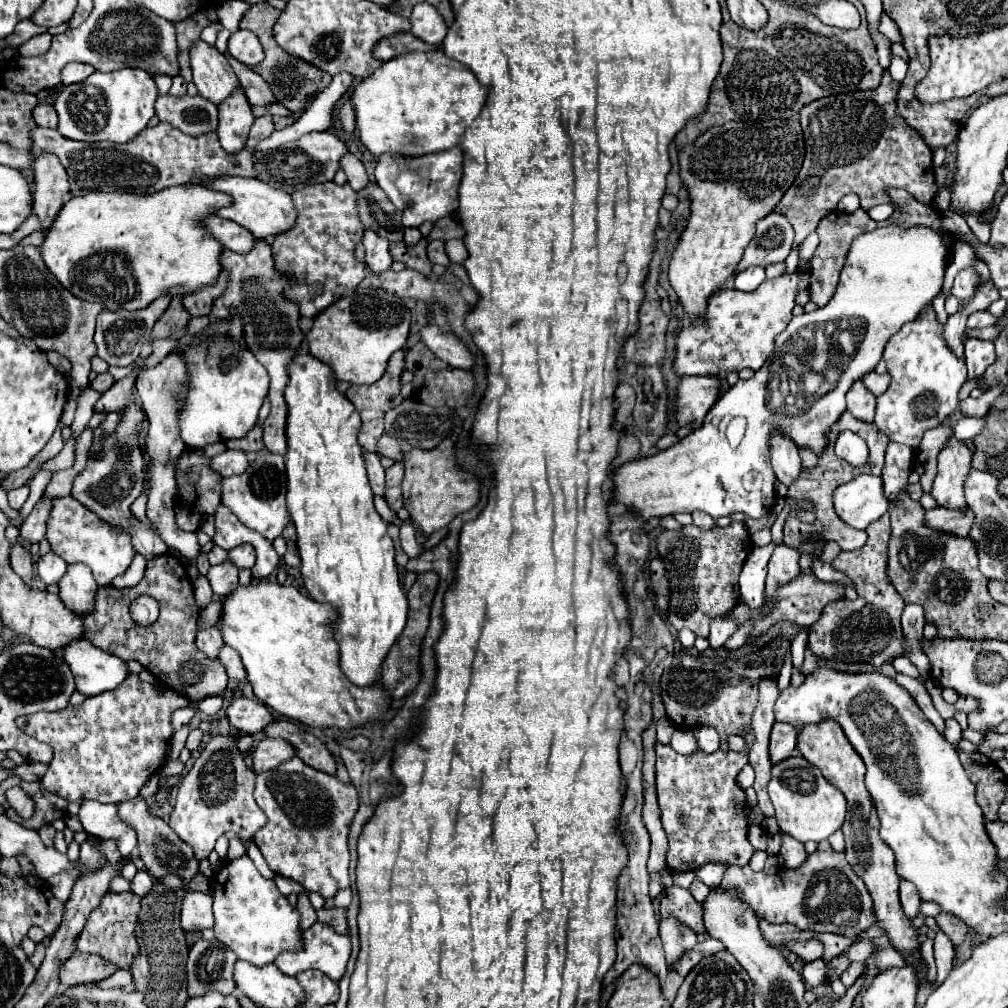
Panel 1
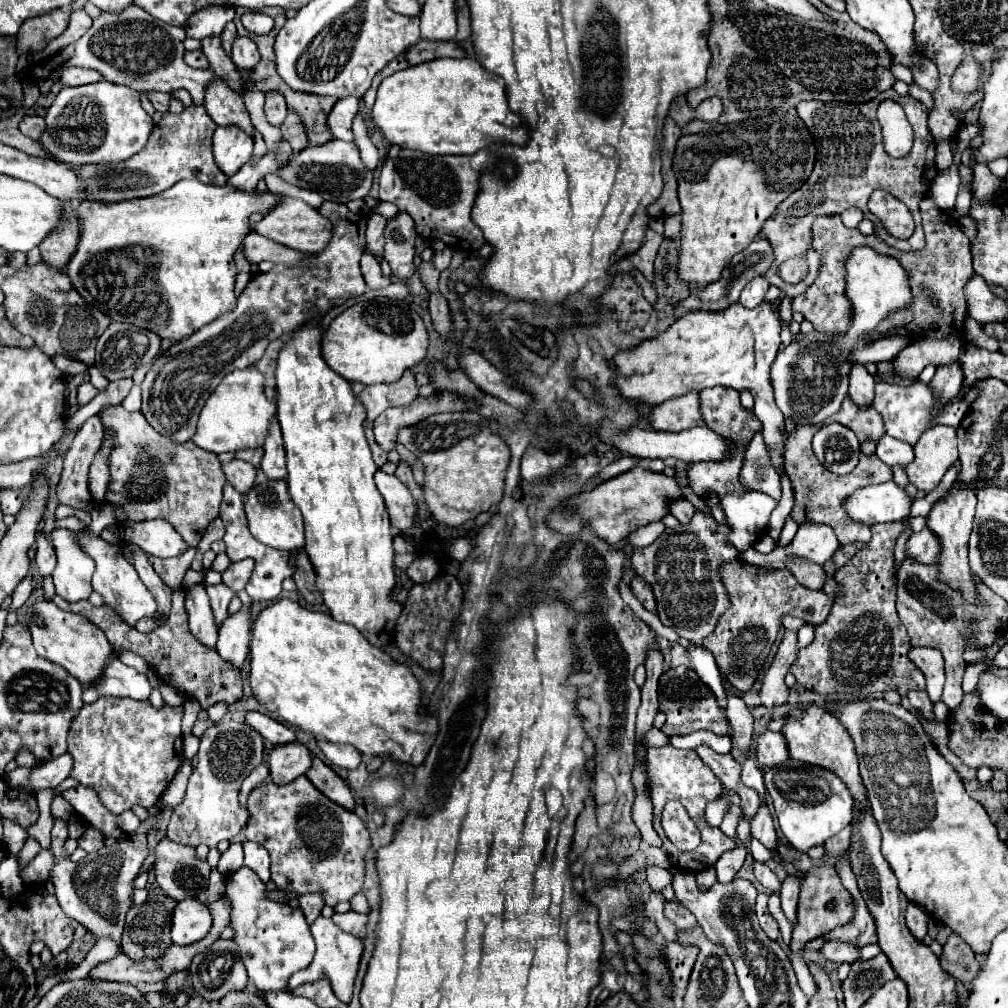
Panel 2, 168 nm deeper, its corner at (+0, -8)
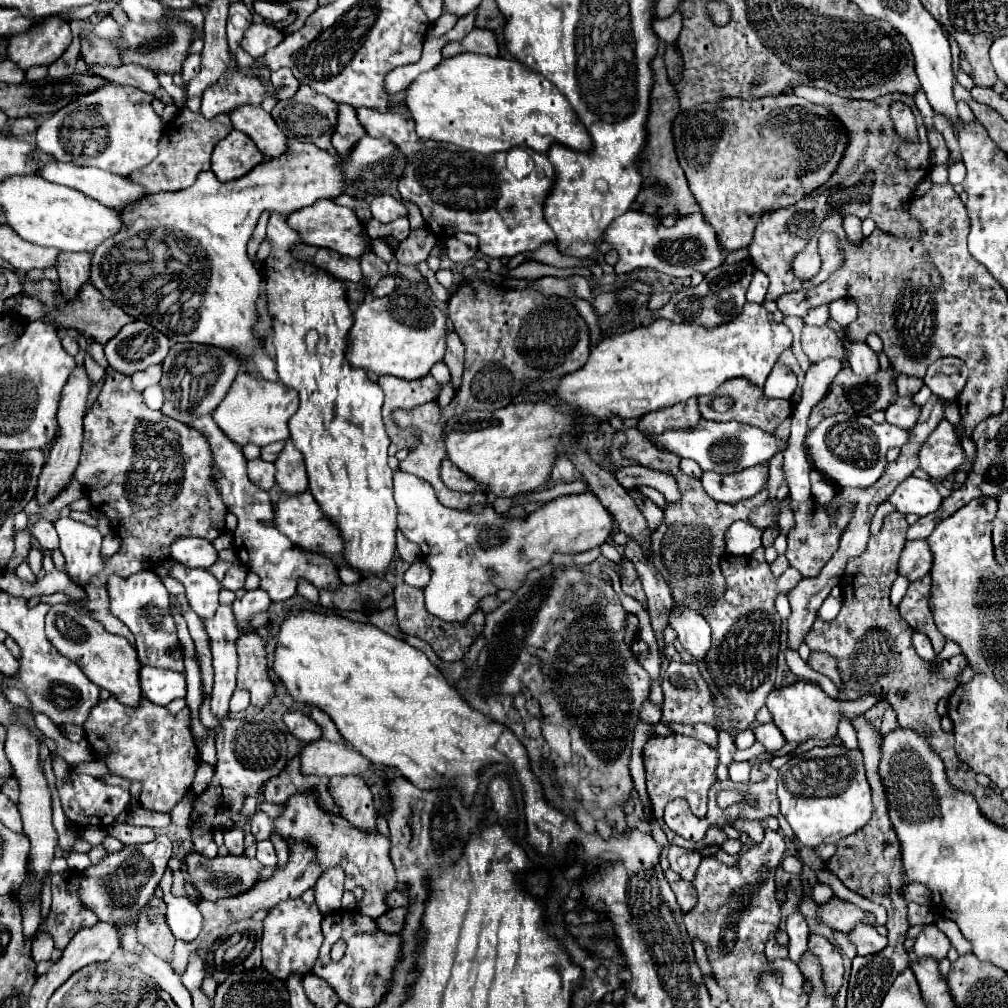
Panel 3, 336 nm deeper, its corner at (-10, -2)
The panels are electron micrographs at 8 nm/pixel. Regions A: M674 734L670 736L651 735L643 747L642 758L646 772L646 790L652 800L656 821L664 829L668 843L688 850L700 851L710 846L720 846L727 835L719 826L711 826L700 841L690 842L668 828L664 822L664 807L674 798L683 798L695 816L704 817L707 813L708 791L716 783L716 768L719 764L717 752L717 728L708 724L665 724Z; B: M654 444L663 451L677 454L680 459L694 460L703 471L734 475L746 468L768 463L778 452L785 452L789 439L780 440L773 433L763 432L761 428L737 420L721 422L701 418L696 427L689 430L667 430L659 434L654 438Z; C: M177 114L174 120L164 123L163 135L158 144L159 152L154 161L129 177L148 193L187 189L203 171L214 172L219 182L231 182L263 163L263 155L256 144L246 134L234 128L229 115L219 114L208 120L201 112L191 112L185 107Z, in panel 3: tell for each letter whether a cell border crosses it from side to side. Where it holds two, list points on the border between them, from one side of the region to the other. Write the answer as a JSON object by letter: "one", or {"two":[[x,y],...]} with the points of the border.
{"A":{"two":[[674,734],[678,733],[695,737],[716,749]]},"B":"one","C":{"two":[[235,129],[232,129],[211,151],[211,170]]}}

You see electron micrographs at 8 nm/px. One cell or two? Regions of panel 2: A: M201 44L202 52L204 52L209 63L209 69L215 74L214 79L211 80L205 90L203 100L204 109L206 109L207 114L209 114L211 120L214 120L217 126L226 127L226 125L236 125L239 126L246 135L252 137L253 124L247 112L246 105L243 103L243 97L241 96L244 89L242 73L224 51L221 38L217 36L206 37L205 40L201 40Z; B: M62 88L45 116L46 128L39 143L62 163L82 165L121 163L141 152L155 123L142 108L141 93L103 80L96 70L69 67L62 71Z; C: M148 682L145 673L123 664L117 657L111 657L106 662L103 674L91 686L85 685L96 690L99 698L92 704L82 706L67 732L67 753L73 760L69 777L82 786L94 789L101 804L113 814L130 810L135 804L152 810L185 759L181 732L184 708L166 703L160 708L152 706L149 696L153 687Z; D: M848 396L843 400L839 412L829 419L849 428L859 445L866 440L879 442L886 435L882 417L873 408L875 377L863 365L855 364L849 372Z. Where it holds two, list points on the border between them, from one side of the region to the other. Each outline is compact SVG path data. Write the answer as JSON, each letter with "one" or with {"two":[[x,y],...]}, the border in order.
{"A":{"two":[[215,75],[219,75],[240,95]]},"B":{"two":[[102,79],[88,84],[66,87]]},"C":{"two":[[99,697],[112,695],[148,700]]},"D":{"two":[[848,395],[857,407],[872,407]]}}

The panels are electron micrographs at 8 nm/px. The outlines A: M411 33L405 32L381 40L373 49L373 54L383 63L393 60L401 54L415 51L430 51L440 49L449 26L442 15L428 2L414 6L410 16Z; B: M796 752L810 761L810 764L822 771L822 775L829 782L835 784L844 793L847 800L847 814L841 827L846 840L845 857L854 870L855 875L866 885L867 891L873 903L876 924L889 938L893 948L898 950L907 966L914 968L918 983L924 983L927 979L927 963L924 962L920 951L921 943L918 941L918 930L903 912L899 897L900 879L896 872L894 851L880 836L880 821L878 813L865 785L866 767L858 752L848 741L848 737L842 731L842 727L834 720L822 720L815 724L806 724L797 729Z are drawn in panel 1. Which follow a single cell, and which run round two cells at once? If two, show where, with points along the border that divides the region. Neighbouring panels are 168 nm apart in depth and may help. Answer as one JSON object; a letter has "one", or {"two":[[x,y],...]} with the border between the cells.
{"A":{"two":[[410,34],[416,35],[432,45],[440,45]]},"B":"one"}

